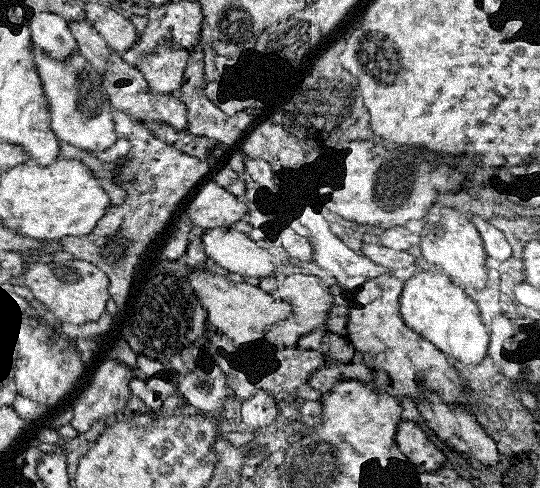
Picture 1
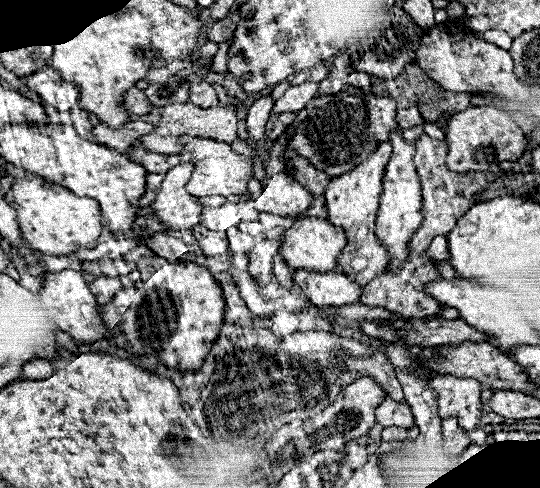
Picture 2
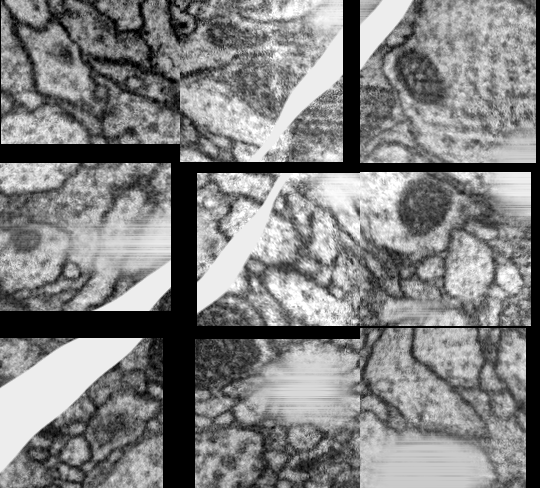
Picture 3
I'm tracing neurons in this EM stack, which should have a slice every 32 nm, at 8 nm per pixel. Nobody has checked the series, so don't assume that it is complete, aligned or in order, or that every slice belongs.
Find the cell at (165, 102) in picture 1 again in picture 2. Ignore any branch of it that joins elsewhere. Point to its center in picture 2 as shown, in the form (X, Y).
(494, 370)

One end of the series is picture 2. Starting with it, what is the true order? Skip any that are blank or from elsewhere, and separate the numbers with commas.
2, 3, 1

